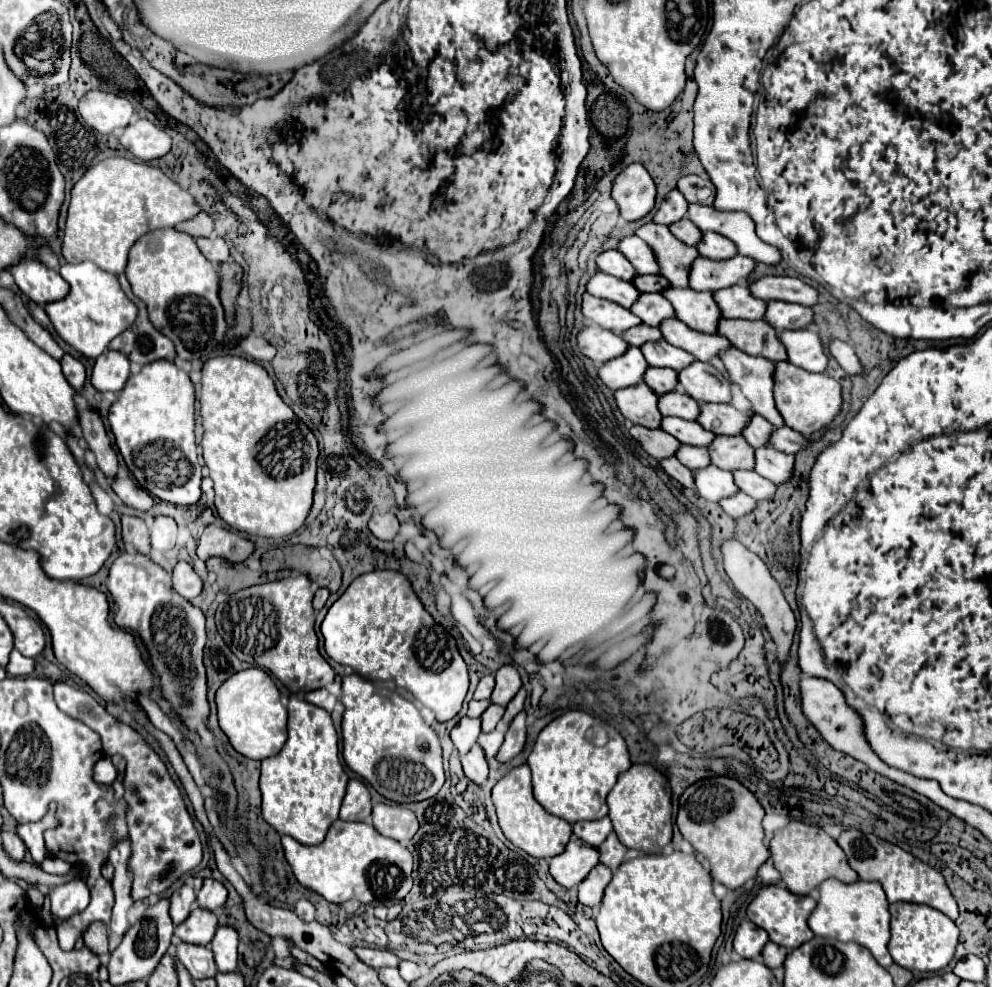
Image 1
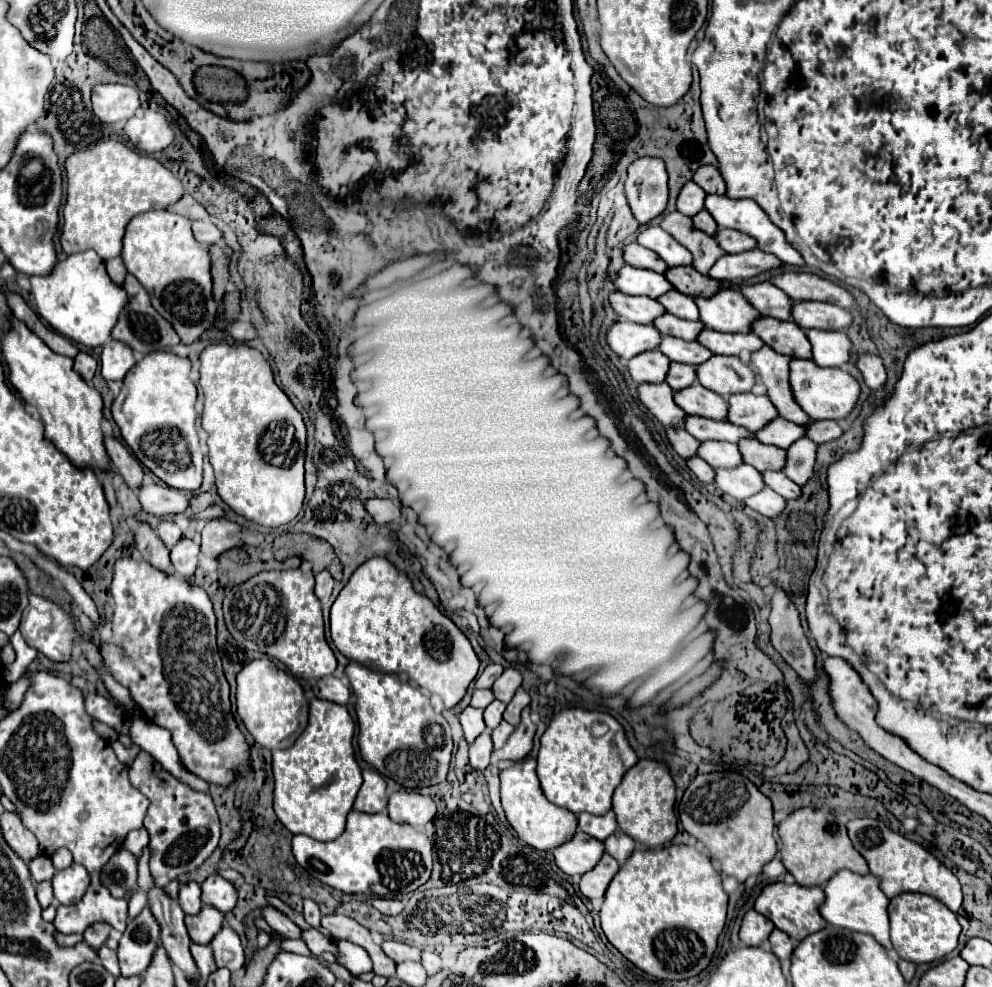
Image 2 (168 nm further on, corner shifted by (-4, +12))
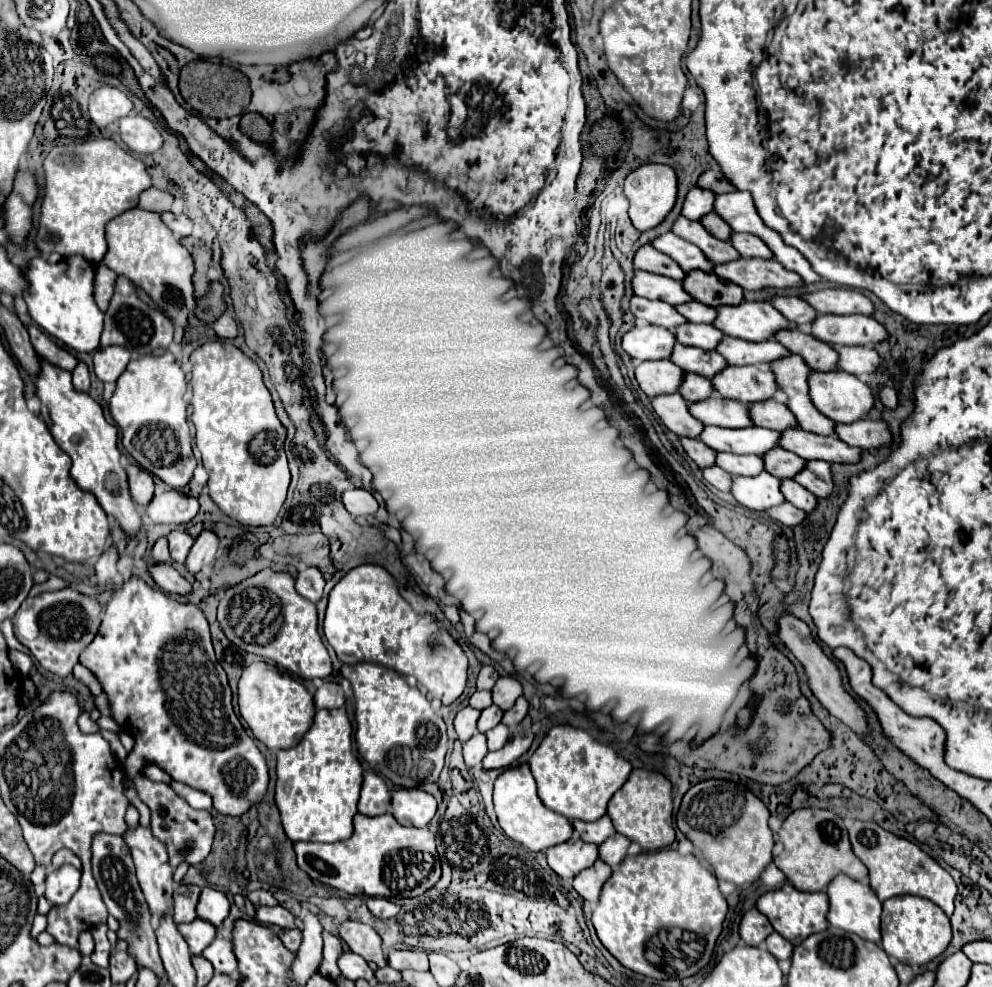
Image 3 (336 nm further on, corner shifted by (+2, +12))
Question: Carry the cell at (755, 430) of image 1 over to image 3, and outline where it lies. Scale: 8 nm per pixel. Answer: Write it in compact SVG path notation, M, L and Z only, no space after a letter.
M789 429L781 435L781 447L793 451L803 459L823 459L827 463L857 463L861 459L859 447L849 447L841 439L821 437L817 433L809 433L803 429Z

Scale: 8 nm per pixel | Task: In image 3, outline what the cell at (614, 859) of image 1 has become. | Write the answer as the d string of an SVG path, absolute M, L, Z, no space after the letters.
M615 833L615 835L611 835L605 843L599 845L599 857L601 857L605 863L609 863L611 867L617 867L617 865L625 859L629 845L631 845L631 841L629 841L627 837Z

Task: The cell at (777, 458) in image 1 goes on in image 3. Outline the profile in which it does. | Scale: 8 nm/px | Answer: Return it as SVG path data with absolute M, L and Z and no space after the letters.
M807 461L807 467L793 479L819 499L827 499L833 493L831 465L825 461Z

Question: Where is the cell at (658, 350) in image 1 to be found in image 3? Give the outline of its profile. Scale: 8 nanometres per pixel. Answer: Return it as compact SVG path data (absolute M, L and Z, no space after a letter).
M681 343L675 345L671 361L685 371L693 371L693 373L709 377L709 379L713 375L717 375L717 371L723 371L725 365L729 365L727 359L721 357L717 351L711 353L711 351L705 351L699 347L687 347Z

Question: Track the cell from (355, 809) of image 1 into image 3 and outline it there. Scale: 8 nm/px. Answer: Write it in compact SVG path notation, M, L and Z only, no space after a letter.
M367 771L361 789L361 799L359 799L359 813L371 817L383 815L389 811L389 803L391 803L391 793L385 781L377 773Z

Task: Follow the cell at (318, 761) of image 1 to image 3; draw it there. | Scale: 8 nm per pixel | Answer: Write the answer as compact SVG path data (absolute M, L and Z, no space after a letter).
M319 709L311 729L305 733L301 743L293 749L277 753L277 791L275 801L281 811L281 821L291 841L319 841L335 843L345 841L353 835L353 817L357 813L359 791L363 783L363 767L353 753L351 745L353 727L345 709Z

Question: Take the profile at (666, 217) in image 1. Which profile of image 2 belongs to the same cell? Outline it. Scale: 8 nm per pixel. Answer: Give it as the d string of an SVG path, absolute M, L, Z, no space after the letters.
M687 181L677 197L677 211L693 217L703 209L703 199L705 199L705 191L697 187L693 181Z

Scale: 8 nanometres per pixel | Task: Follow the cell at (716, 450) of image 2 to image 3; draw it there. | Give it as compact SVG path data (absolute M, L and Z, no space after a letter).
M719 453L717 455L717 465L733 475L743 475L743 477L753 477L765 471L763 459L757 455L735 455L735 453Z

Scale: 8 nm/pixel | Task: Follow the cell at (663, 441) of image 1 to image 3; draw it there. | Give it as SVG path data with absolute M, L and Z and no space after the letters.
M689 437L681 439L681 443L683 443L687 455L689 455L701 469L703 469L703 467L711 467L711 465L715 465L715 457L717 457L717 453L715 453L709 445L701 443L699 439L689 439Z

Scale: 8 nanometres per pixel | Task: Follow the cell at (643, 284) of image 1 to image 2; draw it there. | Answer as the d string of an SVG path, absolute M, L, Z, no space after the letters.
M669 267L665 273L665 279L671 281L671 285L685 295L701 295L701 297L711 297L721 285L729 287L729 283L719 283L707 275L697 273L693 267Z

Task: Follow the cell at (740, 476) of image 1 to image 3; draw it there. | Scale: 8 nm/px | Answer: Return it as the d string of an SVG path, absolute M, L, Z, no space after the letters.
M783 479L781 491L783 491L785 499L789 503L793 503L795 507L799 507L799 509L803 509L807 513L817 509L817 497L811 491L807 491L805 487L801 487L799 483L795 483L793 479Z

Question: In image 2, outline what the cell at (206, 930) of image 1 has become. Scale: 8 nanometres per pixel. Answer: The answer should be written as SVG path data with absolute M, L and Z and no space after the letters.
M207 905L201 907L199 915L185 915L189 937L195 943L203 943L203 945L207 945L213 939L213 935L217 935L217 931L221 929L221 923L223 923L223 913Z

